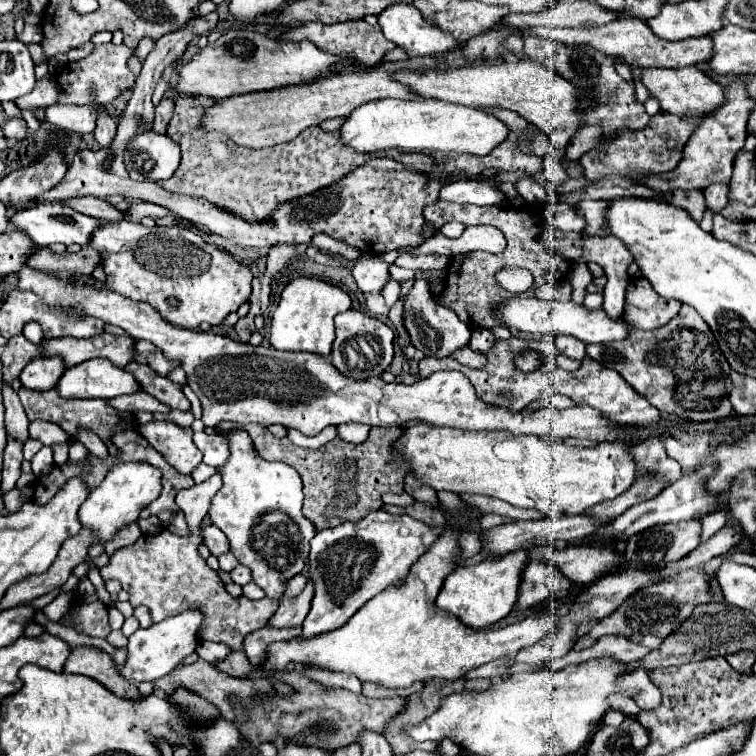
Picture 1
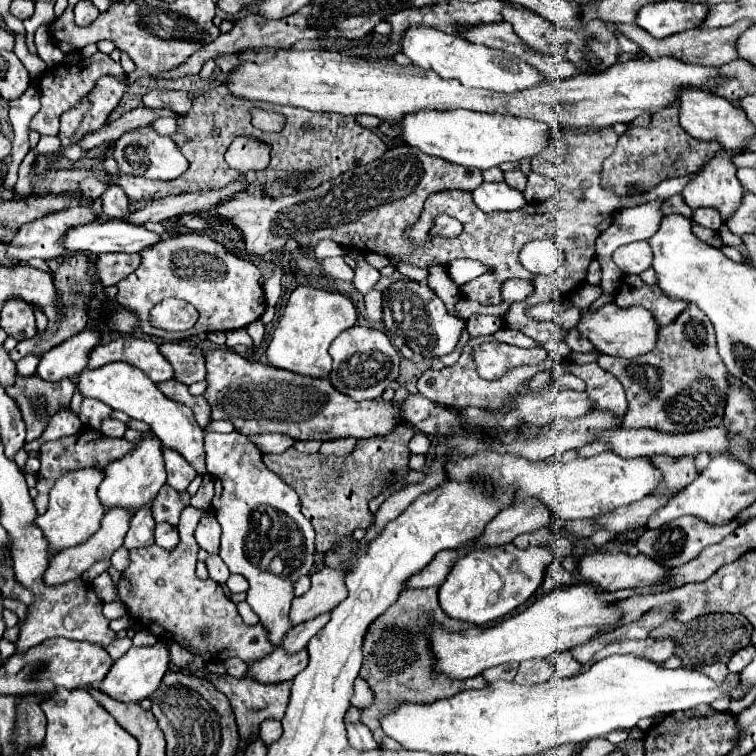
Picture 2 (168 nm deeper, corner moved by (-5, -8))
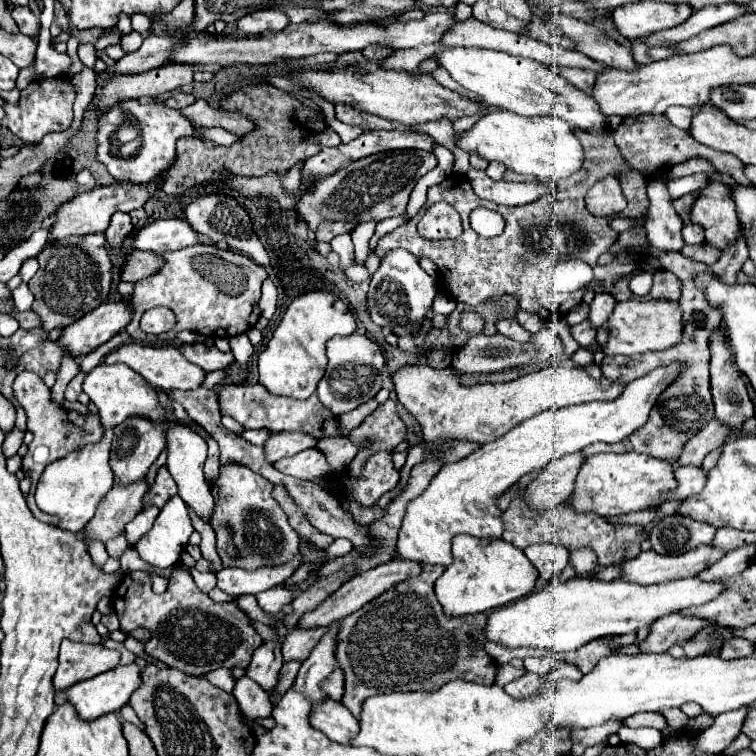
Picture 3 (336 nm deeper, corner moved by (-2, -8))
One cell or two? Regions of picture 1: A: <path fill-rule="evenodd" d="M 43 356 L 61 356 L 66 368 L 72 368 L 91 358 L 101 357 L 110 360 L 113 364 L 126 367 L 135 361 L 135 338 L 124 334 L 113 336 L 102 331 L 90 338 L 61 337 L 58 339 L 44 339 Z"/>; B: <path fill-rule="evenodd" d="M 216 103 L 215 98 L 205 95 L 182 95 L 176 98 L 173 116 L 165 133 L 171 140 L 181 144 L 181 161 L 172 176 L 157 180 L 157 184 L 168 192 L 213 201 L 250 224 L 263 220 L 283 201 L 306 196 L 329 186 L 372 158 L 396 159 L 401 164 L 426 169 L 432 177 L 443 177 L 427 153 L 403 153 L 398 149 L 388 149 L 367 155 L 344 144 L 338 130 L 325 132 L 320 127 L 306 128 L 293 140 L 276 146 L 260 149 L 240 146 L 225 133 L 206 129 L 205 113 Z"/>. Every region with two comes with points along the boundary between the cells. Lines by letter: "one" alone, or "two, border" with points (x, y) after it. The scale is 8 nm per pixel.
A: one
B: one

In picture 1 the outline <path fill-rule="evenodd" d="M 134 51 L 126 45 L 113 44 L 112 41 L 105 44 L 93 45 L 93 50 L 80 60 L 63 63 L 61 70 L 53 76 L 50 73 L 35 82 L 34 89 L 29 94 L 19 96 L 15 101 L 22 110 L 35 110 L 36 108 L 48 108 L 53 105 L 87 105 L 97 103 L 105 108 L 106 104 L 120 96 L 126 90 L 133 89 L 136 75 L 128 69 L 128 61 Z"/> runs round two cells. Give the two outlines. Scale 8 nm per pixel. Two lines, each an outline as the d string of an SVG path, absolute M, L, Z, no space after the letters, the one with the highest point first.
M112 41L105 44L93 45L93 50L80 60L63 63L61 70L56 72L54 78L58 87L58 100L56 105L87 105L97 103L99 107L105 108L106 104L120 96L126 90L133 89L136 75L128 69L128 61L134 51L126 45L113 44Z
M49 73L35 82L32 92L14 100L15 104L22 110L35 110L56 105L56 100L60 96L57 85L54 76Z

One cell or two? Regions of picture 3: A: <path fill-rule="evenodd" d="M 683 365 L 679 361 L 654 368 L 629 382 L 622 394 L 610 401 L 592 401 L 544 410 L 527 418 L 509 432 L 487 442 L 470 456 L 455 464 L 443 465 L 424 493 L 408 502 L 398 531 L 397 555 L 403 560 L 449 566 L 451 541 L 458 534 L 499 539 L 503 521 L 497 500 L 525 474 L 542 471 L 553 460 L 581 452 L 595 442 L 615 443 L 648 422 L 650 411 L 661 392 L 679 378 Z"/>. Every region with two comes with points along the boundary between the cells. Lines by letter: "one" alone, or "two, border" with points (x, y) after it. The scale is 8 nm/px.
A: one

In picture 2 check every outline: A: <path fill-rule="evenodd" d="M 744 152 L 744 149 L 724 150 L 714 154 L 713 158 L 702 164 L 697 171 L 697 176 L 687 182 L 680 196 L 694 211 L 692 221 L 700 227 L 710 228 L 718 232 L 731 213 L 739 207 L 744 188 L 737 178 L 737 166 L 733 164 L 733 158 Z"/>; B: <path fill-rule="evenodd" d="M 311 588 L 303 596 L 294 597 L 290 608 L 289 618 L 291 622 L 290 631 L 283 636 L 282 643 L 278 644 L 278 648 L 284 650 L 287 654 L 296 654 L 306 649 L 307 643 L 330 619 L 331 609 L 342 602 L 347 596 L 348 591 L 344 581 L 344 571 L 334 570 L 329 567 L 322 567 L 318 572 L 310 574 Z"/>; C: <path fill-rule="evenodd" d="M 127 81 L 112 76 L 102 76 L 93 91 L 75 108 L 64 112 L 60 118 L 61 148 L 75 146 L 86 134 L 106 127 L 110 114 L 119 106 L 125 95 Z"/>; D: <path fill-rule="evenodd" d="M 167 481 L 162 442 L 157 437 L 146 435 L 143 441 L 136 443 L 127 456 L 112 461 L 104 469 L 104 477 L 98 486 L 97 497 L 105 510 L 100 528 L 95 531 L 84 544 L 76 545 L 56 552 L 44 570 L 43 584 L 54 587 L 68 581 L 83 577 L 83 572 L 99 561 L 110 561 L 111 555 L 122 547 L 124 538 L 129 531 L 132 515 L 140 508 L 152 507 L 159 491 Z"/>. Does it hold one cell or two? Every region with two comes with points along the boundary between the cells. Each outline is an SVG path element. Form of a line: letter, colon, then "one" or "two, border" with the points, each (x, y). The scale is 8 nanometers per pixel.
A: two, border (693, 210), (696, 207), (711, 206), (719, 213), (723, 222)
B: two, border (327, 614), (321, 613), (302, 624), (298, 623), (292, 626)
C: one
D: two, border (105, 511), (111, 507), (120, 507), (125, 508), (132, 514)

